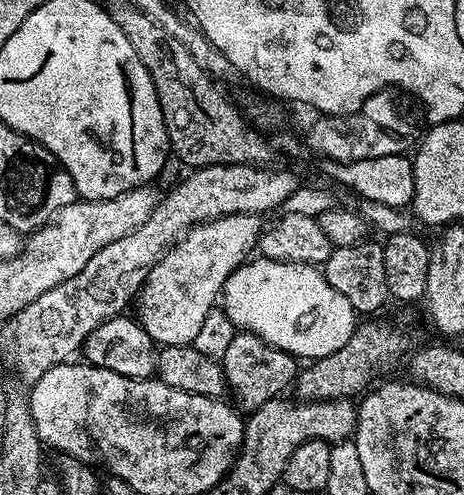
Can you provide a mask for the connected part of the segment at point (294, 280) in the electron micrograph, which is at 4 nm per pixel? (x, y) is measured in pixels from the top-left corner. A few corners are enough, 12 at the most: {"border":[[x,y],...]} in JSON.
{"border":[[254,257],[225,314],[298,360],[339,352],[357,311],[324,269]]}

